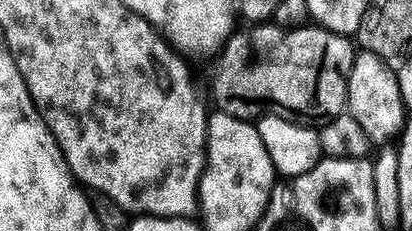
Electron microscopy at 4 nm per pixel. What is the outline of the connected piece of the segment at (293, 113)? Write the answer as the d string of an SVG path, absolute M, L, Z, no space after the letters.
M254 24L250 30L235 29L221 51L222 67L214 82L214 106L237 118L257 120L264 114L275 114L295 119L303 124L318 124L328 118L340 116L346 110L348 76L356 46L347 35L326 30L317 24L283 30L273 24Z

